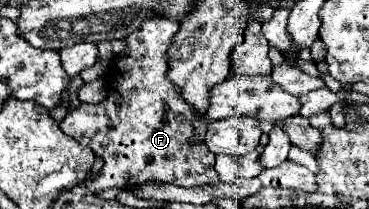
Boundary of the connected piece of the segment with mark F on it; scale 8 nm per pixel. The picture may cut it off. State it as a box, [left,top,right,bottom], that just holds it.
[60,18,220,192]

